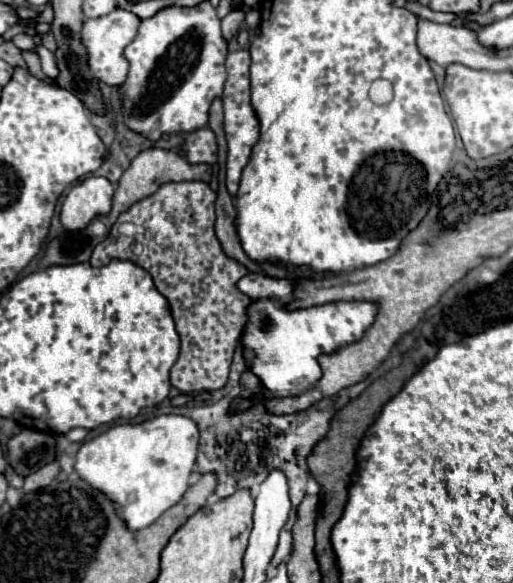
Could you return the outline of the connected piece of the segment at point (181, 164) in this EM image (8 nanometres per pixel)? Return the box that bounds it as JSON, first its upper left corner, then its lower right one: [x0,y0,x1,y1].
[100,149,210,229]

